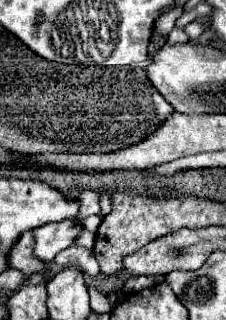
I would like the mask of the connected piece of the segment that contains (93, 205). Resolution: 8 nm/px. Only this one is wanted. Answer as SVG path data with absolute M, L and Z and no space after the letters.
M83 190L79 204L81 204L81 214L83 216L91 216L91 214L101 214L101 206L99 206L101 194L95 190Z

